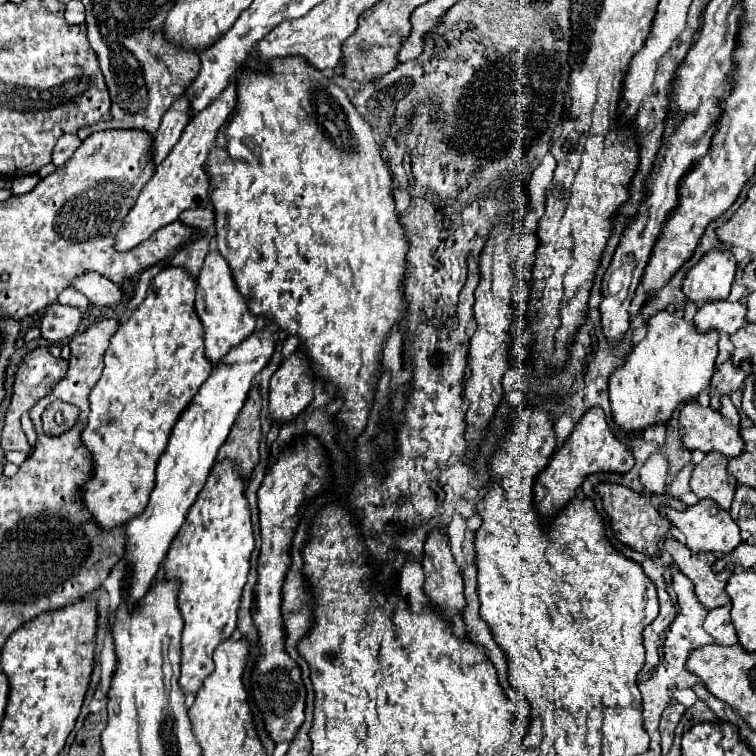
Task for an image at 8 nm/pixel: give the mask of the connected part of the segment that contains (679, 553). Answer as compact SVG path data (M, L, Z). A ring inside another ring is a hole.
M673 537L665 539L663 545L679 565L681 573L685 573L693 581L697 599L703 607L715 609L721 605L729 605L729 595L725 593L725 585L727 579L733 575L735 565L729 563L721 573L713 573L711 569L715 563L713 553L695 553L689 547L685 547L685 543Z

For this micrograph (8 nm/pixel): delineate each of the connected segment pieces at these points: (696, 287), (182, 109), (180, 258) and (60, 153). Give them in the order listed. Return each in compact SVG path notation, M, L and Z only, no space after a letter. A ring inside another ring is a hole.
M729 249L707 251L685 275L683 293L697 305L727 299L735 279L737 261Z
M179 95L173 105L169 107L169 111L163 115L163 121L157 129L155 135L155 145L153 145L153 157L155 163L159 165L167 153L171 151L171 147L179 141L179 135L183 133L185 125L189 123L189 111L187 111L187 95Z
M209 235L195 239L193 243L181 247L181 251L177 251L171 257L171 267L181 267L185 269L193 279L197 279L201 267L203 267L203 259L209 253Z
M71 133L63 135L63 137L57 141L55 149L53 149L53 163L59 167L59 165L63 165L65 161L69 161L71 155L75 153L75 149L77 149L79 145L81 145L81 139L79 139L77 135L71 135Z

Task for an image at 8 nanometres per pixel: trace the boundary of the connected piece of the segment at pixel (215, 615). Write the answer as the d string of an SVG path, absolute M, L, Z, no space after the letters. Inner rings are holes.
M215 463L195 507L191 507L191 515L187 515L187 523L183 523L183 531L179 531L163 561L161 577L179 581L177 605L185 621L179 687L185 695L197 695L205 677L213 671L213 651L237 629L241 591L247 583L249 557L255 549L243 487L233 463Z

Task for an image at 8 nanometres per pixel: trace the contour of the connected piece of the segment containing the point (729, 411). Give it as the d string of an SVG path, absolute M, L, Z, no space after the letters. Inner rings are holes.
M725 395L721 399L721 411L713 411L711 407L703 407L697 401L689 401L679 415L679 433L683 445L691 449L701 449L703 453L717 451L725 457L737 457L743 451L743 439L739 435L739 413L733 405L733 401Z

